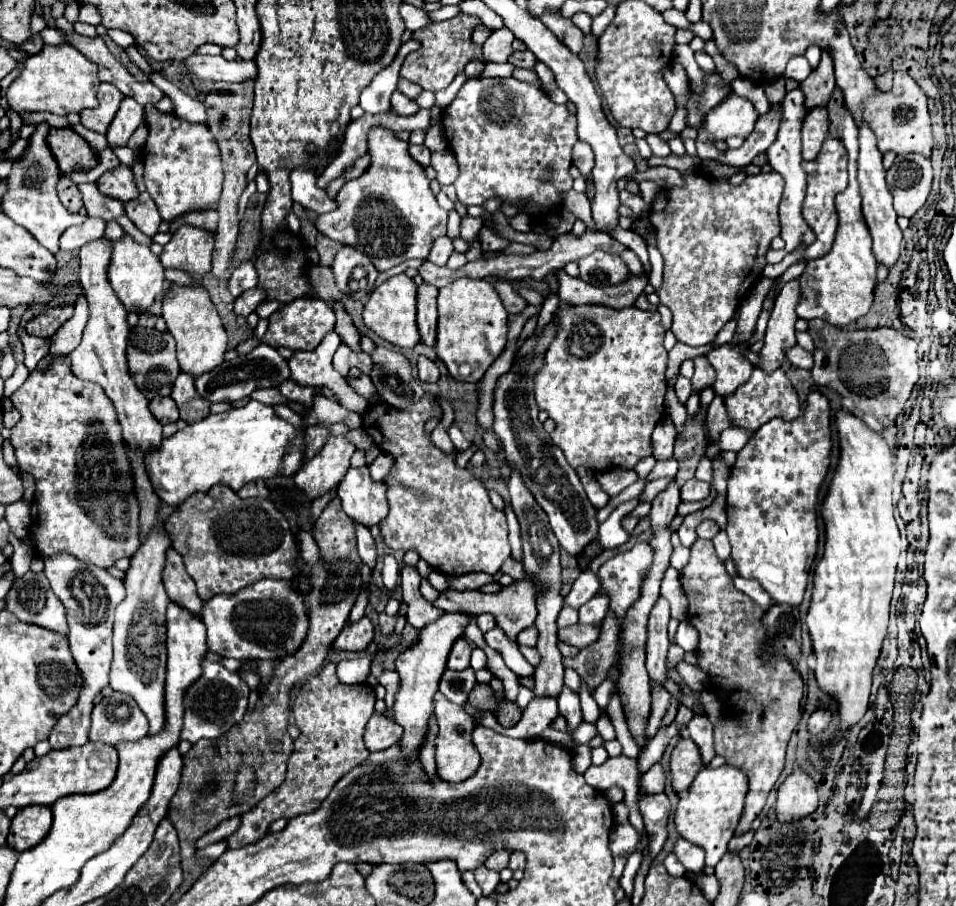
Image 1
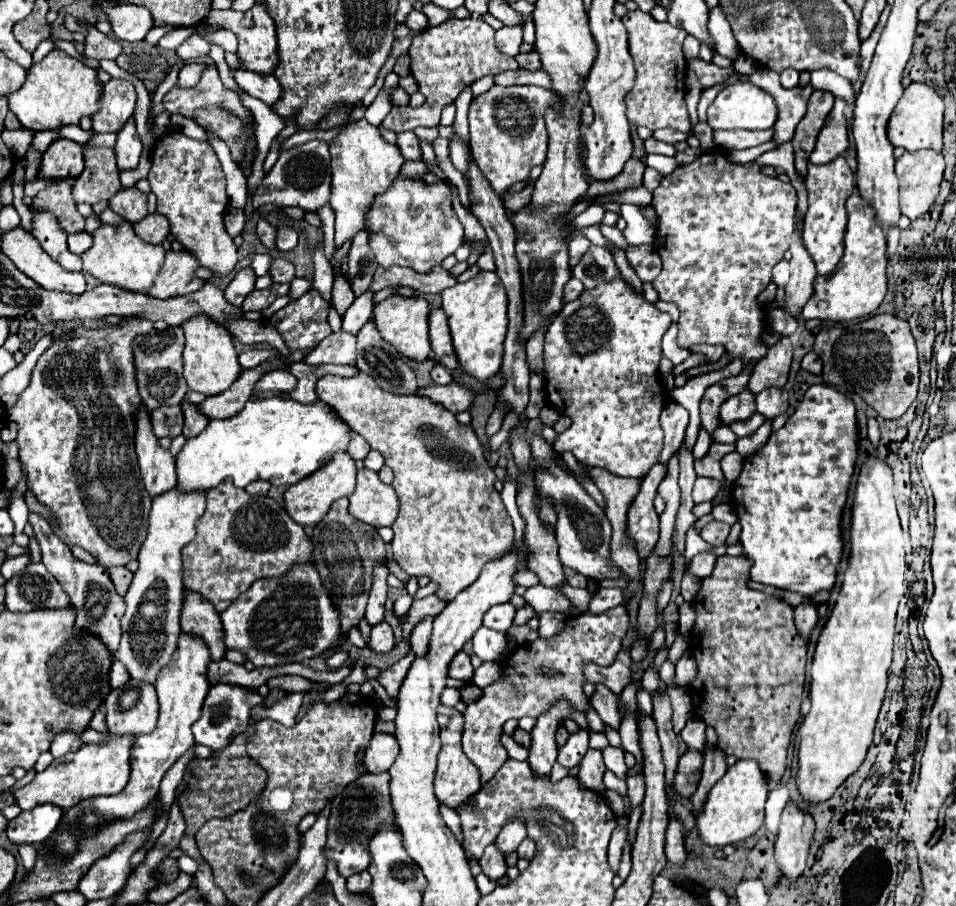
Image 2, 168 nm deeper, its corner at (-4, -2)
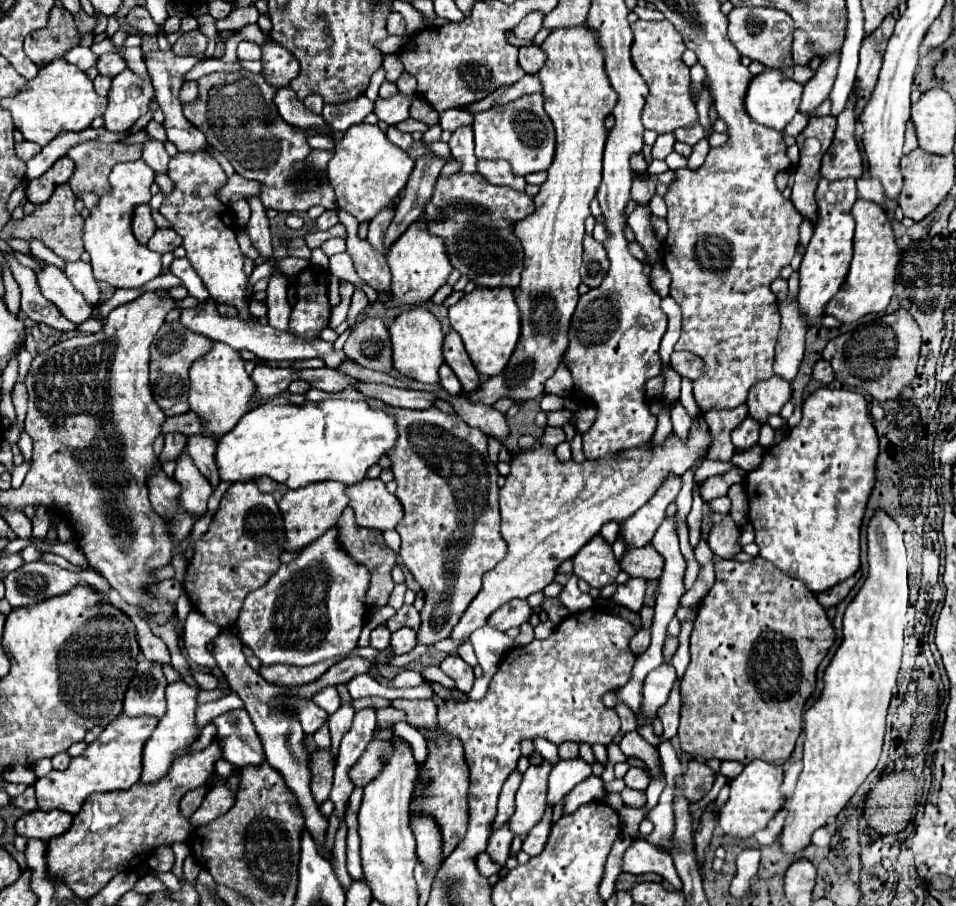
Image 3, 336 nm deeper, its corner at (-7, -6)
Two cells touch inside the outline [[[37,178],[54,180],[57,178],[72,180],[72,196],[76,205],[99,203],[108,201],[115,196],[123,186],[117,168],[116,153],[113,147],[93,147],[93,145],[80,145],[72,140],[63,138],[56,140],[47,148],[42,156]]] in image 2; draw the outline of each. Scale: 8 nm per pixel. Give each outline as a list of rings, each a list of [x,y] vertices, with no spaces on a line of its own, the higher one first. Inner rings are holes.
[[[56,140],[42,156],[37,178],[54,180],[57,178],[73,180],[83,171],[84,147],[72,140]]]
[[[84,147],[84,168],[80,176],[72,180],[72,196],[76,205],[108,201],[123,186],[117,168],[116,153],[113,147]]]

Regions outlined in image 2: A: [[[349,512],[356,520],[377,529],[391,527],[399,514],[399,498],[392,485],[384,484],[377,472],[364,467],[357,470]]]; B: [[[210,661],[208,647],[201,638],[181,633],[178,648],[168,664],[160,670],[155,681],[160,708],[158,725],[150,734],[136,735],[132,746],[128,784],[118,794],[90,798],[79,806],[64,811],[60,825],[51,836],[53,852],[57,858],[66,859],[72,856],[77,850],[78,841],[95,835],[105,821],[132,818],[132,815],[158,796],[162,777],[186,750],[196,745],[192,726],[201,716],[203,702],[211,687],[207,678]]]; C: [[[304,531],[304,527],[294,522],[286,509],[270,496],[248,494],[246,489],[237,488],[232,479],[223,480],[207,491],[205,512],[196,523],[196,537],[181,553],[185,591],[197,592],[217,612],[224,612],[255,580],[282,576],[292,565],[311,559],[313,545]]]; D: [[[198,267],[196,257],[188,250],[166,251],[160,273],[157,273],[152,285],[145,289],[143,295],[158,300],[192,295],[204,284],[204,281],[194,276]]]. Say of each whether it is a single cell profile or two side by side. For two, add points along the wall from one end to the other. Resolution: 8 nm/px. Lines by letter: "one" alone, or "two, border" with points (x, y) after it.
A: one
B: one
C: one
D: one

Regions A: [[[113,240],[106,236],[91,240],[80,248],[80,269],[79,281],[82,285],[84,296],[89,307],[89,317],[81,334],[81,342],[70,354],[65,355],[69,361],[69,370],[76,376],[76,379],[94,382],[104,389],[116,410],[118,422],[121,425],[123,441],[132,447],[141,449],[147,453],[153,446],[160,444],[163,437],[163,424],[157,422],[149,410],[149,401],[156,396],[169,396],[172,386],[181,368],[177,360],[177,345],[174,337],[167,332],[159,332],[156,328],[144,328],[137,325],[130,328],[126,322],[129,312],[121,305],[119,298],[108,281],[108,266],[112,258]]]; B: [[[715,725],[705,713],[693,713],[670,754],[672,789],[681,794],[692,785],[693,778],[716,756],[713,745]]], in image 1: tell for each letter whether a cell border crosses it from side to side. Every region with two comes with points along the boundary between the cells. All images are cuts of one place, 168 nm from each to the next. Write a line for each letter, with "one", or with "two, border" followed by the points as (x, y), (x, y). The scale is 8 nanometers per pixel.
A: two, border (131, 329), (128, 332), (125, 348), (127, 369), (137, 389), (149, 400)
B: two, border (682, 736), (689, 737), (699, 749), (703, 765)

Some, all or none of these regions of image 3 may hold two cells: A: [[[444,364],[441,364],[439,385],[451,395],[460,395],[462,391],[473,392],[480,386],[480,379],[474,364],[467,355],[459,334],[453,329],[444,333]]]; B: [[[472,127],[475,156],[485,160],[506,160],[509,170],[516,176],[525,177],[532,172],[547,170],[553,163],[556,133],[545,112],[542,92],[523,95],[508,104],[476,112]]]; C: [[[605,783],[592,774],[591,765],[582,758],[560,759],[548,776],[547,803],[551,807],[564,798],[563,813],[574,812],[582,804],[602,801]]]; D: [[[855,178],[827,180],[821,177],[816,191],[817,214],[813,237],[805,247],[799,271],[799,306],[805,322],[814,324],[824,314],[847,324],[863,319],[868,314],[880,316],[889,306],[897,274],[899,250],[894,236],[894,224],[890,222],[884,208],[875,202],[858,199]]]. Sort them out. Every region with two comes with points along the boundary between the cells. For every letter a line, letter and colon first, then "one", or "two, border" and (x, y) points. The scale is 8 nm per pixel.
A: two, border (444, 363), (448, 365), (462, 390)
B: one
C: two, border (591, 774), (579, 781), (564, 797)
D: two, border (858, 199), (850, 210), (855, 226), (848, 271), (841, 286), (825, 305), (824, 313)

